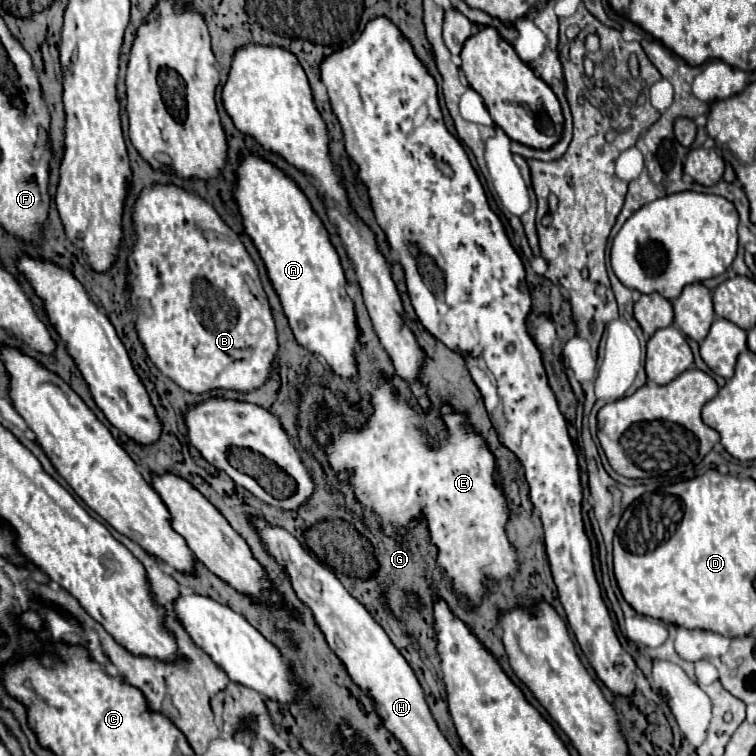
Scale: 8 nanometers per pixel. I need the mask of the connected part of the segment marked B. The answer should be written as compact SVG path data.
M156 182L156 184L142 188L142 192L138 194L138 198L132 206L132 222L134 222L134 232L136 232L136 248L132 250L136 256L136 270L128 272L130 308L134 308L134 318L136 318L134 324L136 324L138 338L142 340L146 354L150 356L154 366L164 376L170 376L180 388L194 392L194 394L202 394L202 392L212 390L212 388L230 388L230 390L248 392L248 390L262 386L266 382L272 366L276 366L276 350L278 350L276 326L272 320L268 298L266 298L262 284L260 284L260 278L258 278L256 264L248 256L248 252L242 246L242 242L238 240L238 236L230 230L230 226L226 226L226 222L218 216L218 212L202 196L198 196L196 192L190 192L182 186L176 186L172 182L166 182L166 184Z

